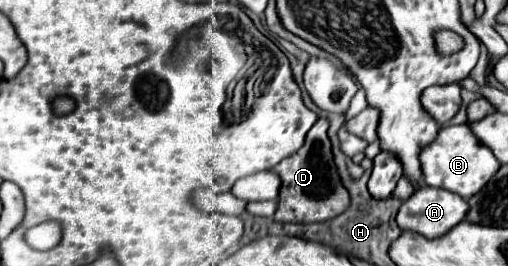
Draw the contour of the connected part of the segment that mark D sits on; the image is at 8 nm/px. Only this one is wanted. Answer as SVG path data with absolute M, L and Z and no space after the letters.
M318 118L318 122L308 132L304 146L294 156L282 160L278 168L272 168L282 178L278 210L274 214L276 222L324 222L336 218L350 206L350 194L342 186L338 168L334 164L328 126L330 124L326 118Z

